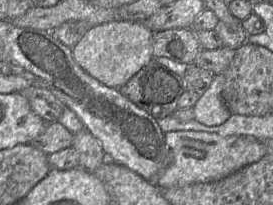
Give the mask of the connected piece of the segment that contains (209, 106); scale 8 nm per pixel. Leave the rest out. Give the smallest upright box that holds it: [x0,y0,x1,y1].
[192,75,232,126]

